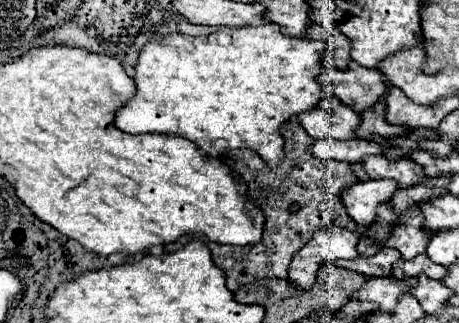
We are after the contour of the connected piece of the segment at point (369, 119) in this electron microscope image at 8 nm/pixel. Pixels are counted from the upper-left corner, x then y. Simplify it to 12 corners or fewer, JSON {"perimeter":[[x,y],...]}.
{"perimeter":[[380,100],[362,114],[358,136],[394,138],[408,128],[386,122],[386,104]]}

